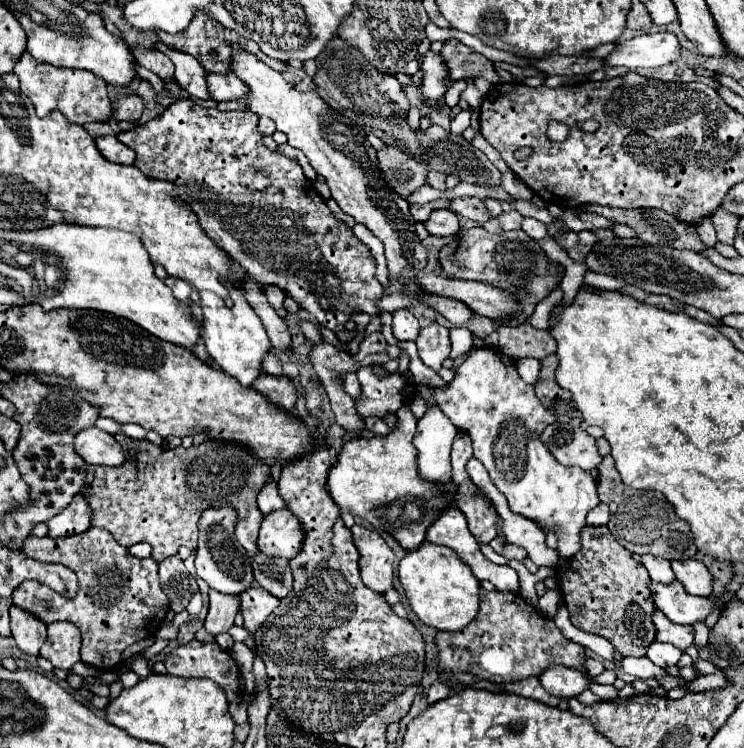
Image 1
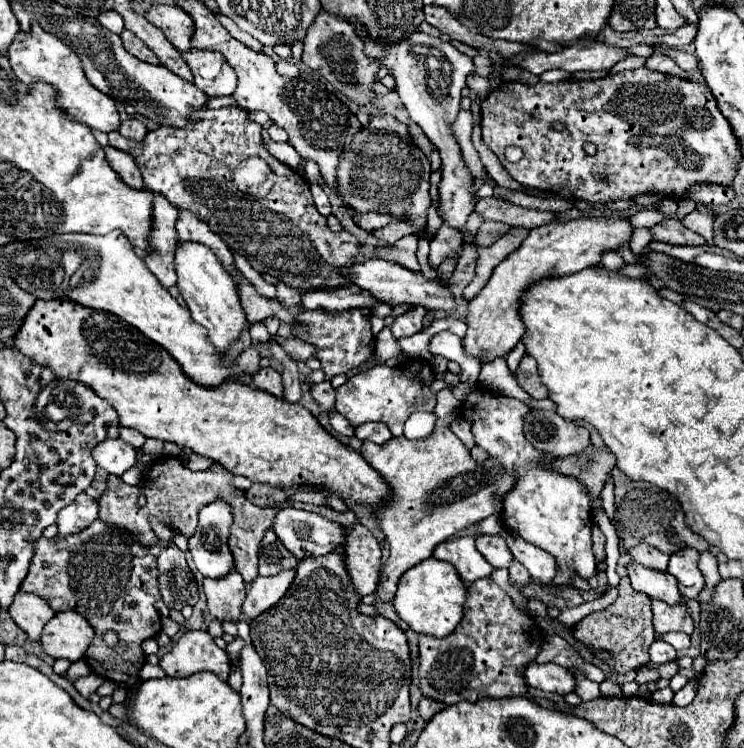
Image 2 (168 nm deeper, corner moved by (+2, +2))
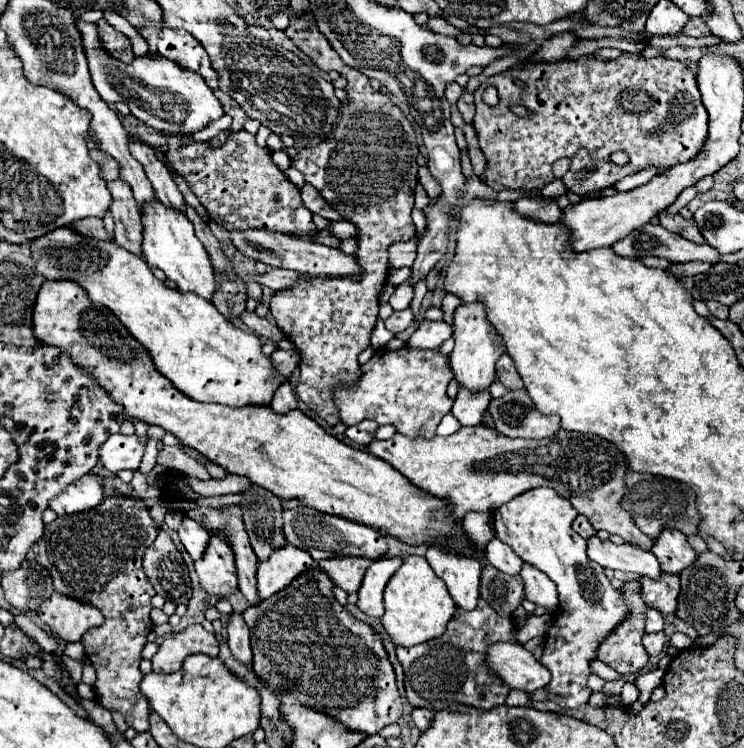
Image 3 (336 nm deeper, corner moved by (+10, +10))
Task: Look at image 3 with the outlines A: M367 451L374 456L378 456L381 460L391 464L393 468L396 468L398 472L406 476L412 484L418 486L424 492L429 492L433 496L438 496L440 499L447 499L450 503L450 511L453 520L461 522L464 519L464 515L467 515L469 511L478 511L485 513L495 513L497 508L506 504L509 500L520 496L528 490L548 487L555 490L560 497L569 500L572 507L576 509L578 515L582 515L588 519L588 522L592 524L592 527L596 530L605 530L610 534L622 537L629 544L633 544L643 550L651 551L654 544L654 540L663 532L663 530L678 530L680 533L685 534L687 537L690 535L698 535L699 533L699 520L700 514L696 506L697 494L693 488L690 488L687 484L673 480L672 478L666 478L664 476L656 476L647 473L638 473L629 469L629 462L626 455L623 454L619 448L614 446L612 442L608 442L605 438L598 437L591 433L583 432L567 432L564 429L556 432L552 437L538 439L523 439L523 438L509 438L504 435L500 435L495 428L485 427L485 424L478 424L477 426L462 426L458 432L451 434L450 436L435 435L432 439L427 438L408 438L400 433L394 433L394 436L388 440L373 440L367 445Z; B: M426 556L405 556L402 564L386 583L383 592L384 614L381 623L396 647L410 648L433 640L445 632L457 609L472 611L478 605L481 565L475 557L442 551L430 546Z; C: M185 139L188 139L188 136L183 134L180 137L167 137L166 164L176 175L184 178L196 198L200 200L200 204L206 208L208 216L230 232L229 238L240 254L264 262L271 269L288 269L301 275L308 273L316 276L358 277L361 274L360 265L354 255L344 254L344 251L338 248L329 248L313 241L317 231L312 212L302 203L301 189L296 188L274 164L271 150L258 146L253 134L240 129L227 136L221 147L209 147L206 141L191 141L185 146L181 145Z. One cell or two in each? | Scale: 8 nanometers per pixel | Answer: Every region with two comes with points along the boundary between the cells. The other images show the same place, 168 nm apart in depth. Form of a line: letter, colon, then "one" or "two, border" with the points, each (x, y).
A: two, border (629, 469), (624, 477), (625, 488), (620, 504), (631, 515), (635, 525), (653, 540)
B: two, border (425, 557), (431, 570), (445, 584), (445, 588), (457, 608)
C: two, border (229, 231), (245, 228), (264, 228), (312, 241)

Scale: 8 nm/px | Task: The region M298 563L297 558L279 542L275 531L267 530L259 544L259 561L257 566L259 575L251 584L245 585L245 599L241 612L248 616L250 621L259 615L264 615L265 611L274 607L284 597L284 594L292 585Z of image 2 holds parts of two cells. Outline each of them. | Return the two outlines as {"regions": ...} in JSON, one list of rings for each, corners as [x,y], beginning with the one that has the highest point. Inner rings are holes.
{"regions":[[[[267,530],[259,544],[258,574],[260,576],[276,576],[282,571],[296,569],[299,561],[283,546],[275,531]]],[[[295,569],[282,571],[276,576],[258,575],[251,584],[245,585],[245,599],[241,612],[248,616],[250,621],[264,615],[265,611],[274,607],[284,597],[294,577]]]]}

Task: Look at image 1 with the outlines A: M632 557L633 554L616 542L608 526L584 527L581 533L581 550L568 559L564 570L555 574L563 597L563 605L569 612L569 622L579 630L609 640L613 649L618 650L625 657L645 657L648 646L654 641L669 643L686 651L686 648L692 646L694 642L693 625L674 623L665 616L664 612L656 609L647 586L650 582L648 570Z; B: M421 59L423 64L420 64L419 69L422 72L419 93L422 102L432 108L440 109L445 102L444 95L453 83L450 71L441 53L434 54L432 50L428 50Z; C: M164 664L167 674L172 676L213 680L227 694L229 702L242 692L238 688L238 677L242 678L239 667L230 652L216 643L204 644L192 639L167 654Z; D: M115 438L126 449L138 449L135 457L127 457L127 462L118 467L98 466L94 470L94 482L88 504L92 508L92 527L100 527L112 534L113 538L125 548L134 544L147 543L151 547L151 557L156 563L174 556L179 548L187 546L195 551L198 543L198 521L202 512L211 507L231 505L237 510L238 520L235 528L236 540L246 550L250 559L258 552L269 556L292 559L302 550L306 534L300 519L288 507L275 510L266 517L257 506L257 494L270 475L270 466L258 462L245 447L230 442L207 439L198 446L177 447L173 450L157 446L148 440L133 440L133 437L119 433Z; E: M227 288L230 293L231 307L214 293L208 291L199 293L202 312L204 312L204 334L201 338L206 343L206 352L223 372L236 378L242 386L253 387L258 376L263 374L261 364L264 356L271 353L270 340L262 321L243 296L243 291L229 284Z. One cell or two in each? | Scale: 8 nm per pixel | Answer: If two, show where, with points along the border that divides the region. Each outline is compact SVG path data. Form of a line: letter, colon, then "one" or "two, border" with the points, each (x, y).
A: two, border (655, 608), (651, 614), (651, 621), (655, 629), (655, 640)
B: one
C: one
D: two, border (265, 517), (260, 524), (256, 539), (259, 550)
E: one

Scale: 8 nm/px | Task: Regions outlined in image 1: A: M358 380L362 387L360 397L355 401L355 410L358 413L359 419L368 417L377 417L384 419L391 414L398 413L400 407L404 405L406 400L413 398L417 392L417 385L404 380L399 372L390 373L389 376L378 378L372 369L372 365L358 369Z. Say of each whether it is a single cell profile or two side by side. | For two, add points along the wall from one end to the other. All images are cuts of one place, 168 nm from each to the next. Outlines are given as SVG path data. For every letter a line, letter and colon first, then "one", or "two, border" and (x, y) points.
A: one

